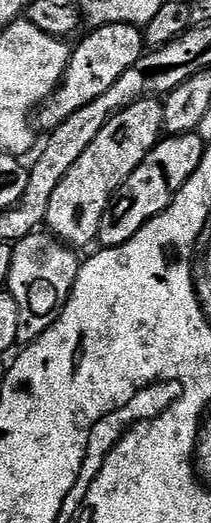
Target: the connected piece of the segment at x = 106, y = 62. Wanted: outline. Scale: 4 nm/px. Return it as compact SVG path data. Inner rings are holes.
M108 23L104 27L89 30L89 35L72 47L72 56L66 61L68 72L60 75L60 83L52 91L51 97L45 103L41 103L35 112L34 119L39 130L51 133L66 117L78 113L82 105L90 105L102 93L106 93L134 65L140 60L140 56L146 50L144 32L135 23Z

